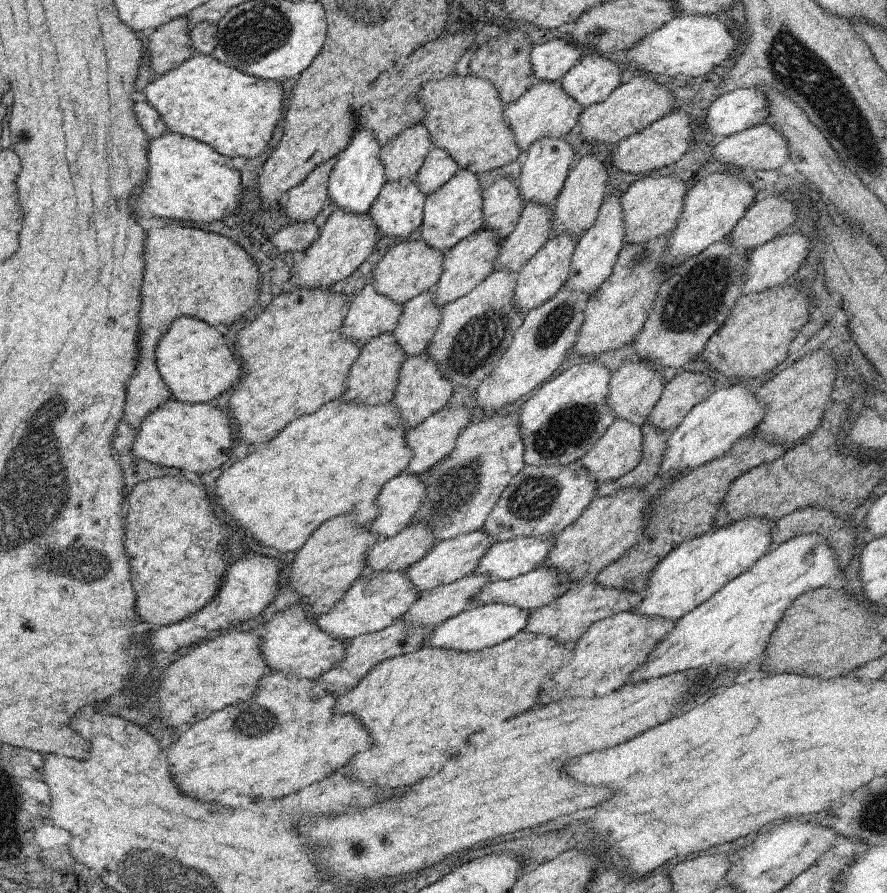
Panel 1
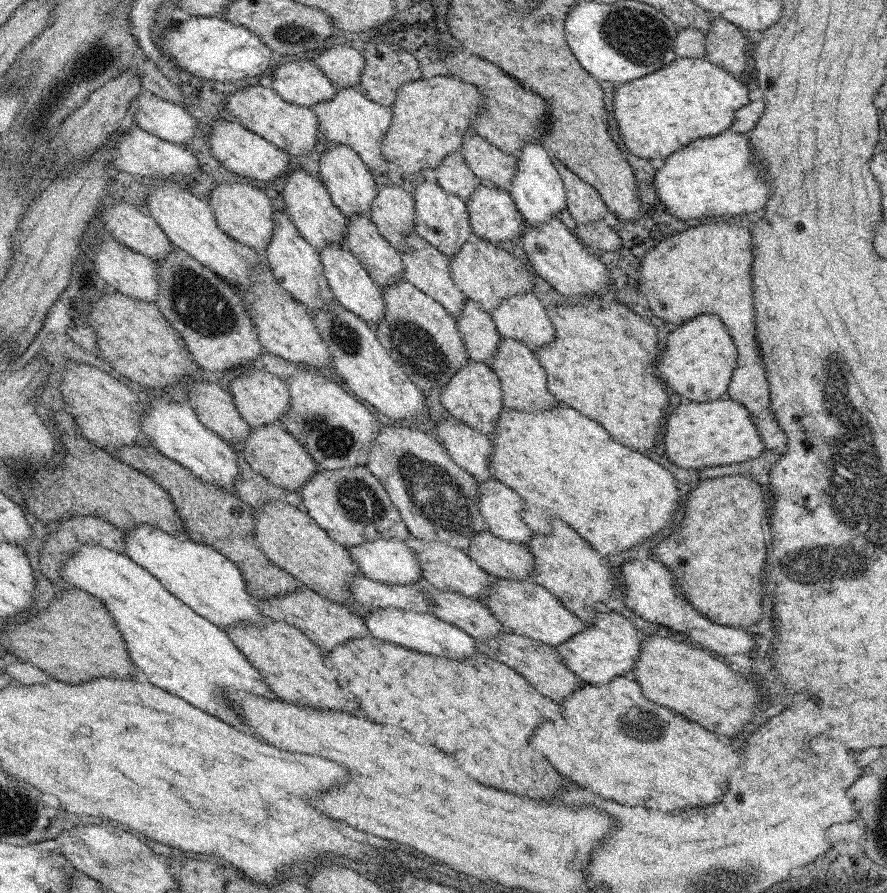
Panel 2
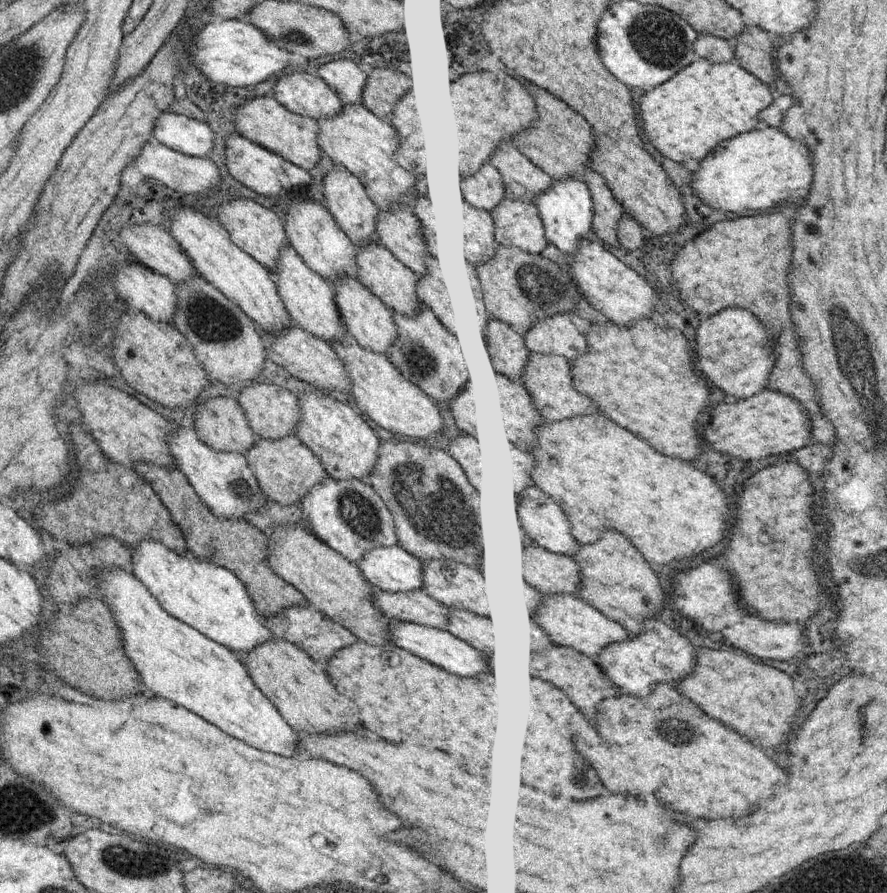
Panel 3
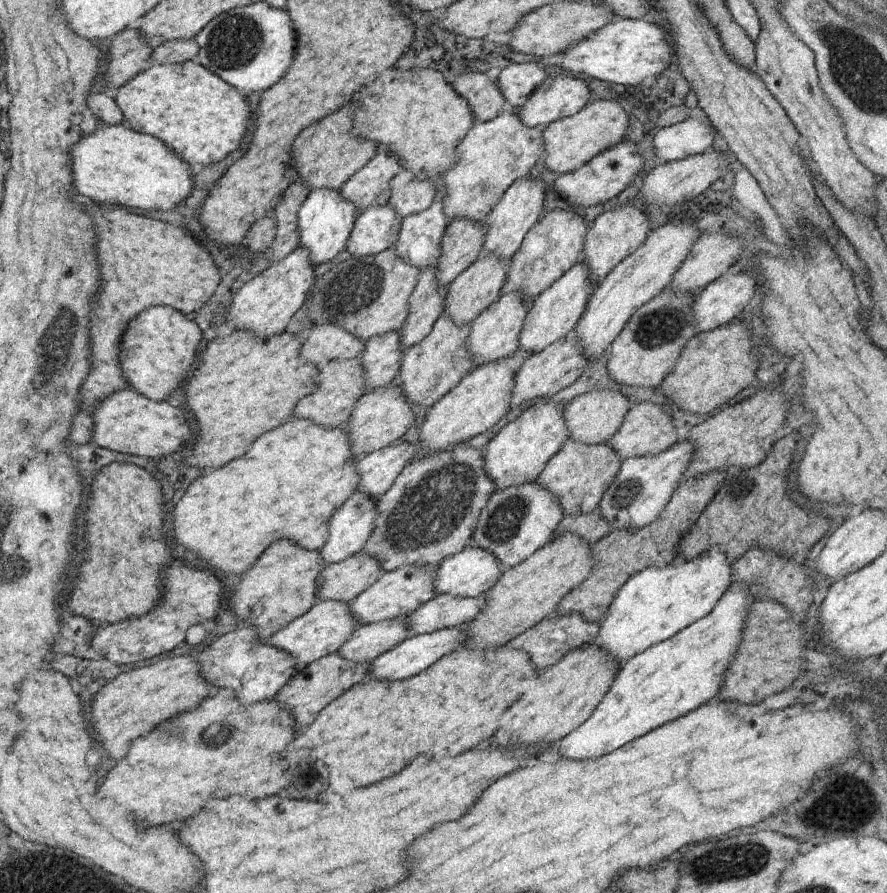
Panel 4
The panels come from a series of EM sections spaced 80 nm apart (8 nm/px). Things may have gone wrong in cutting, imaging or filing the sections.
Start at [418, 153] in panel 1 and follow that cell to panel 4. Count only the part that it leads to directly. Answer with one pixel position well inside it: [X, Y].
[371, 186]

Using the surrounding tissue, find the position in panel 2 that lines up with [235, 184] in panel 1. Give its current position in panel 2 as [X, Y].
[651, 184]

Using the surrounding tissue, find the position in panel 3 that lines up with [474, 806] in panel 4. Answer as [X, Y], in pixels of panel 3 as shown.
[397, 807]

